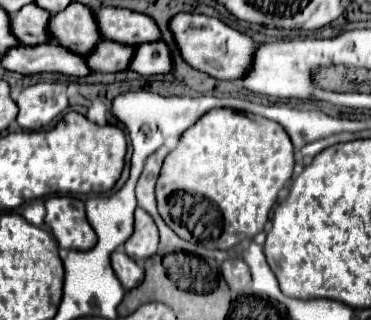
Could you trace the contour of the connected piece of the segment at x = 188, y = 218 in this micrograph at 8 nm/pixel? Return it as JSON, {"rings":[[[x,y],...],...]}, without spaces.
{"rings":[[[212,109],[182,133],[178,147],[166,155],[156,181],[158,211],[178,237],[208,249],[230,249],[264,229],[280,189],[292,177],[292,169],[294,149],[282,125],[232,109]]]}

